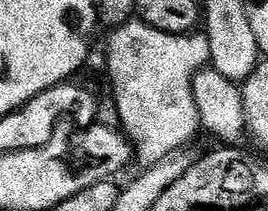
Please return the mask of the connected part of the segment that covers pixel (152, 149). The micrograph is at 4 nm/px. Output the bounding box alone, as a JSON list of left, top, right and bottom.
[107,21,211,164]

